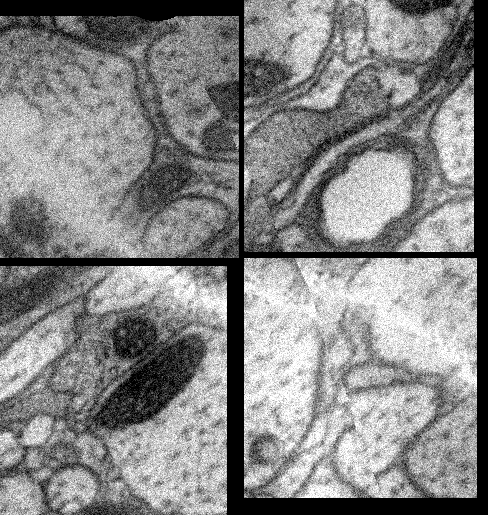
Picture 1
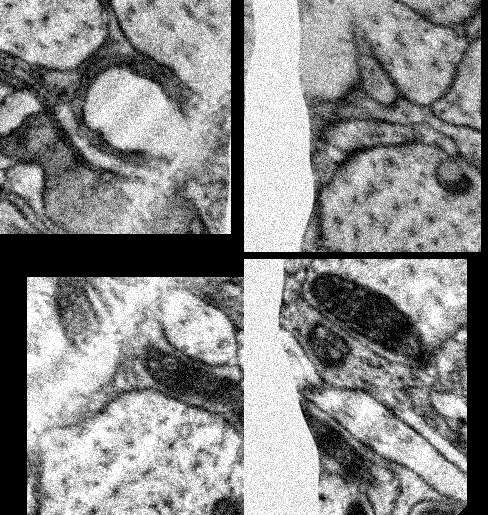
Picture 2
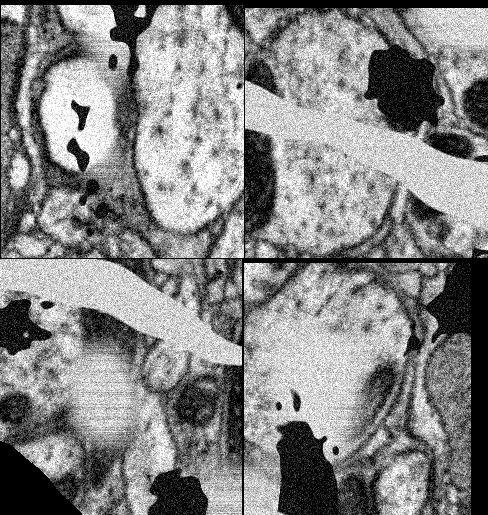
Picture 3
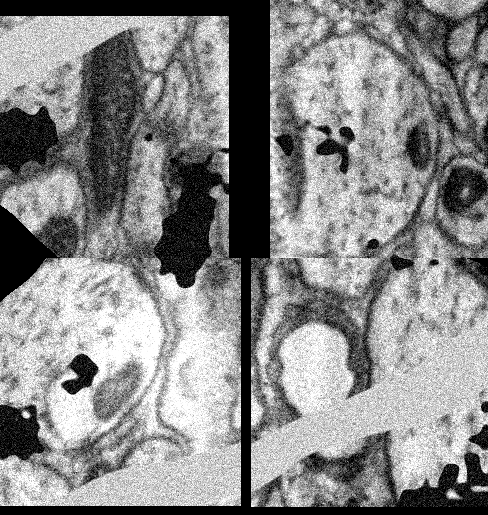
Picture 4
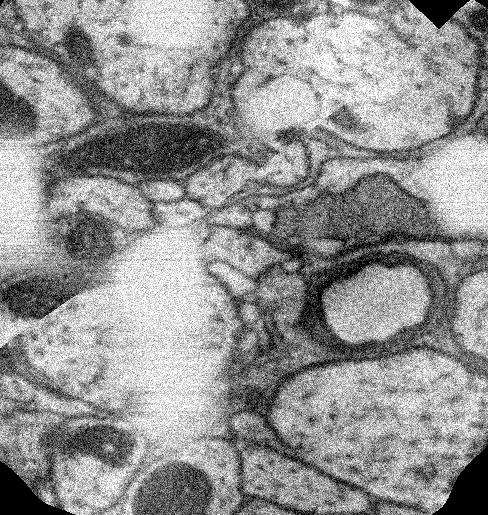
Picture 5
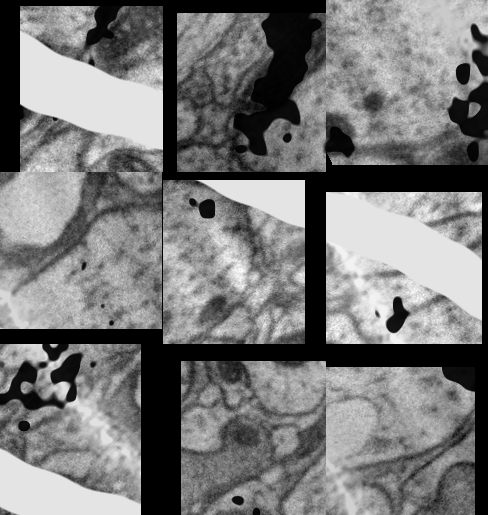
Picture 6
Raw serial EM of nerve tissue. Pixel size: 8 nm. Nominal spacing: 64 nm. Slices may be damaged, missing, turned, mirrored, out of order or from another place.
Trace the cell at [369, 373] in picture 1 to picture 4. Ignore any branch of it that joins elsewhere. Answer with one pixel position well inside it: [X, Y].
[461, 39]

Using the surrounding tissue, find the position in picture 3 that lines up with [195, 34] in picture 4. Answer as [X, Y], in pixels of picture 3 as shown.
[433, 491]

